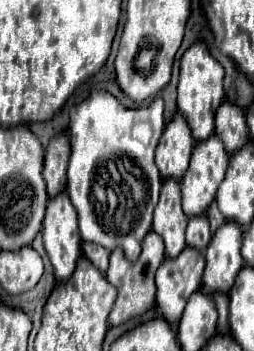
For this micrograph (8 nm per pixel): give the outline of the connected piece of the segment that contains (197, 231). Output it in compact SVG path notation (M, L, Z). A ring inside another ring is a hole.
M205 215L191 217L189 225L187 225L187 245L195 247L195 249L203 249L203 247L207 247L209 239L211 239L211 233L209 233L207 217Z

